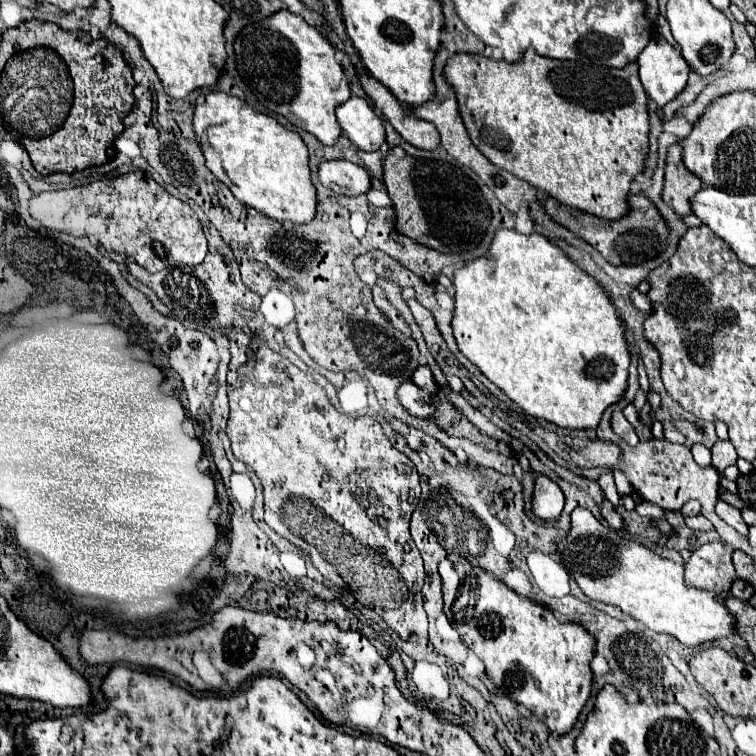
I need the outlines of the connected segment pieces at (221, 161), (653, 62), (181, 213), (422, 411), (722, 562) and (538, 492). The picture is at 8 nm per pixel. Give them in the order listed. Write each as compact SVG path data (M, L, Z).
M208 91L198 95L194 107L194 131L196 141L206 157L206 167L230 187L234 197L248 207L272 217L276 221L292 221L292 223L310 223L316 215L316 189L310 181L308 169L308 149L302 137L294 131L282 127L274 117L254 111L250 105L222 91Z
M656 33L638 55L638 65L646 95L656 101L658 107L672 101L688 83L688 63L660 33Z
M132 171L108 181L94 181L68 191L40 193L32 199L30 215L50 231L96 239L106 251L134 259L148 273L176 265L198 265L208 251L194 209L172 197L144 171Z
M404 379L398 389L396 389L396 397L398 401L402 403L402 407L414 415L414 417L420 417L420 419L426 419L434 413L434 407L430 403L430 397L424 395L410 379Z
M712 541L698 547L686 561L686 583L696 589L712 591L716 597L728 595L736 571L722 541Z
M534 475L532 513L542 521L554 521L560 517L564 507L564 493L556 481L546 475Z

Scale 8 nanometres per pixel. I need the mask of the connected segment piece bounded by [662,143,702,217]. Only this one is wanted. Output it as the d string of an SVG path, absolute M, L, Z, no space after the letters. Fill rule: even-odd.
M674 143L668 147L666 153L666 169L664 169L664 189L662 189L662 199L668 207L672 207L678 215L686 217L690 215L690 199L700 191L702 183L686 171L682 165L682 147L680 143Z

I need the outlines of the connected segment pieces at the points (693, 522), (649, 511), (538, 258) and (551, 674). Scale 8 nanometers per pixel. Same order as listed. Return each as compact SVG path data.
M696 515L696 517L686 517L686 525L694 531L712 531L712 523L704 517L704 515Z
M648 501L638 503L636 513L642 517L650 517L650 519L662 519L664 517L664 509L658 509L654 503L648 503Z
M498 229L488 251L482 257L476 257L474 261L466 263L462 269L454 271L454 319L452 319L452 331L454 339L458 343L458 349L462 351L464 357L468 357L494 385L498 385L520 409L530 415L530 417L540 417L546 419L558 427L566 429L594 429L600 423L600 417L606 407L612 403L620 401L624 389L626 389L626 377L628 377L628 365L630 365L630 353L626 351L626 341L624 341L624 329L622 321L616 315L614 305L610 303L608 293L600 287L600 283L590 277L584 269L580 269L560 247L552 245L544 235L540 233L518 233L514 229Z
M442 561L440 577L444 613L468 649L480 657L492 683L514 703L536 713L552 733L568 733L592 689L590 659L596 643L592 635L586 635L576 623L560 623L552 611L546 619L544 605L514 593L502 581L466 561Z

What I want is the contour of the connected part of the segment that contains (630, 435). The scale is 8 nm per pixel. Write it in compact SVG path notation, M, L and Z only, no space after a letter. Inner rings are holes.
M614 411L610 423L612 423L612 431L616 435L620 435L628 445L636 445L638 443L638 435L636 435L634 427L626 421L626 417L622 415L622 411Z

